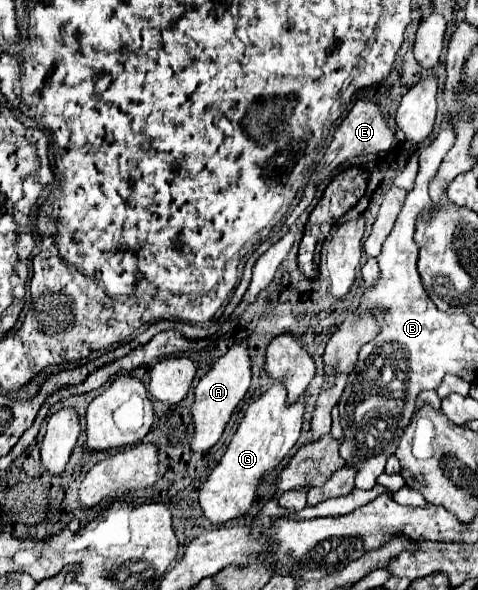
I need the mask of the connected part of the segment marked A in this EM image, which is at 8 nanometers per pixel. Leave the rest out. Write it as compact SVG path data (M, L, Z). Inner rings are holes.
M240 341L234 347L230 347L230 351L222 359L218 359L214 363L214 367L198 381L198 385L194 389L194 403L190 407L192 425L194 425L194 437L190 441L190 449L194 453L196 451L204 453L218 443L236 405L244 399L244 395L250 387L250 379L252 379L252 371L250 371L248 345L246 345L246 341Z

